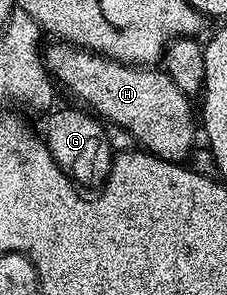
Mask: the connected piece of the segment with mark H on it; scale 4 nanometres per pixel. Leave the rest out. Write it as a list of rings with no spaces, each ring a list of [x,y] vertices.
[[[65,42],[47,43],[44,63],[59,85],[62,83],[76,99],[83,100],[78,102],[97,113],[103,121],[111,120],[111,125],[130,131],[137,143],[153,156],[182,162],[193,150],[196,112],[190,109],[191,97],[184,95],[180,86],[172,82],[169,72],[154,66],[121,64]]]

